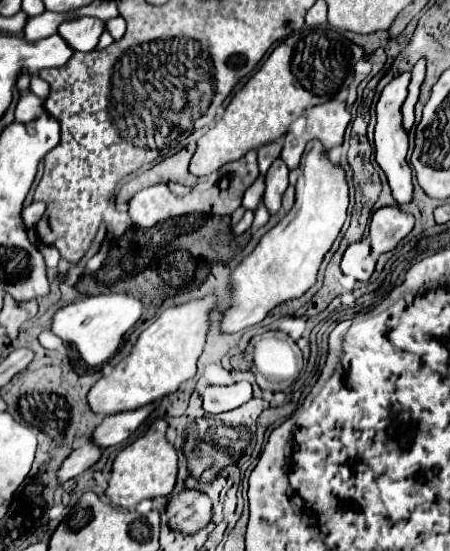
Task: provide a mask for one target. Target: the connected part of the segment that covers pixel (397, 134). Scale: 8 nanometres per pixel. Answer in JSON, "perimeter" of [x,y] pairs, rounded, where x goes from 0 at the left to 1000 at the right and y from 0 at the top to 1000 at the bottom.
{"perimeter":[[[893,131],[889,138],[880,138],[867,152],[858,152],[858,160],[844,171],[844,181],[836,189],[836,236],[831,236],[831,261],[836,261],[836,294],[844,298],[844,305],[853,309],[862,334],[871,341],[871,356],[884,370],[907,370],[920,359],[920,334],[916,334],[916,305],[902,294],[902,276],[907,276],[907,247],[898,243],[893,232],[893,207],[889,207],[889,192],[902,178],[907,167],[907,152],[911,152],[911,131]]]}

